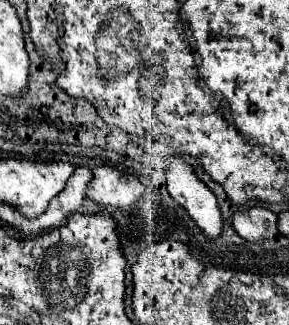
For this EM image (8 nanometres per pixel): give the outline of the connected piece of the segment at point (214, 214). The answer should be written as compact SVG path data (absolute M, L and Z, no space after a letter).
M172 159L166 171L166 189L170 197L188 211L196 227L208 237L210 243L218 243L224 231L224 219L216 203L214 193L194 175L192 167L182 159Z

